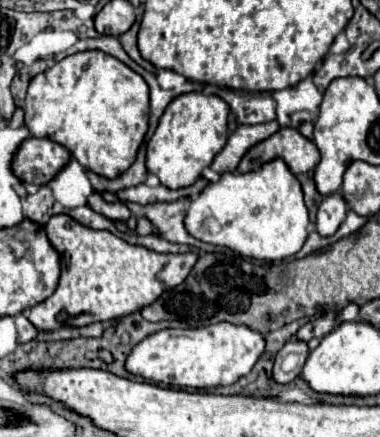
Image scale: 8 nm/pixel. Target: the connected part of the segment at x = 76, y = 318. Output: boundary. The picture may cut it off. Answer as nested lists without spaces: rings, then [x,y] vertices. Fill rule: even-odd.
[[[68,214],[52,216],[46,224],[46,234],[62,254],[62,276],[56,292],[26,312],[26,318],[38,330],[56,330],[68,322],[72,326],[86,326],[138,312],[164,290],[182,284],[198,260],[192,250],[184,254],[158,254],[144,246],[132,246],[108,230],[86,228]]]

